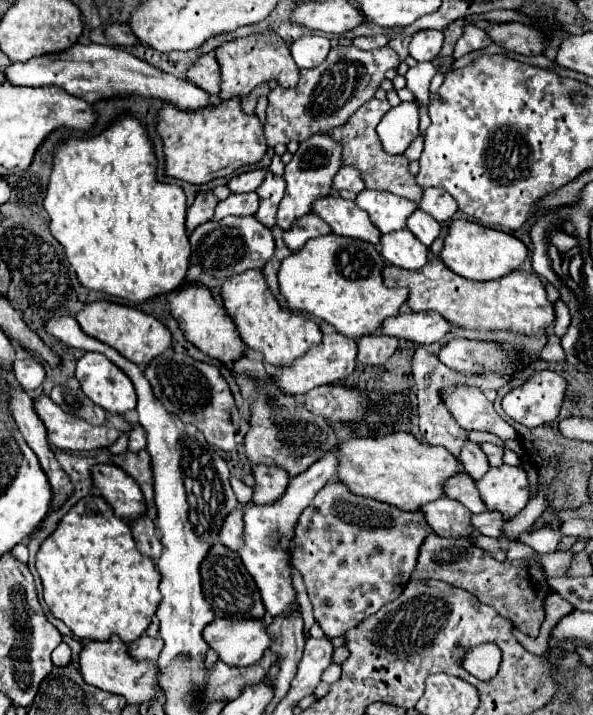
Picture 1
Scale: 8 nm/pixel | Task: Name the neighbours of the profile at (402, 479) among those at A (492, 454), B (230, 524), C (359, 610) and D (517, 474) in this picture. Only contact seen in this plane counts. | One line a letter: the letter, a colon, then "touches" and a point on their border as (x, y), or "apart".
A: apart
B: apart
C: touches (373, 499)
D: touches (480, 496)

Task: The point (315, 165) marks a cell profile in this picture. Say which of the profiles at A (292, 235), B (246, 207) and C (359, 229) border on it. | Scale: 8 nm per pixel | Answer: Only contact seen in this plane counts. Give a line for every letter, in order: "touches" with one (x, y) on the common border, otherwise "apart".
A: touches (297, 219)
B: apart
C: touches (319, 199)

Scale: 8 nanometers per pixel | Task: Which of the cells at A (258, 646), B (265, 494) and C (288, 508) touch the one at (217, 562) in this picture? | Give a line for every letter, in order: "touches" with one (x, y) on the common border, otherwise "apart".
A: touches (237, 619)
B: apart
C: touches (253, 580)

